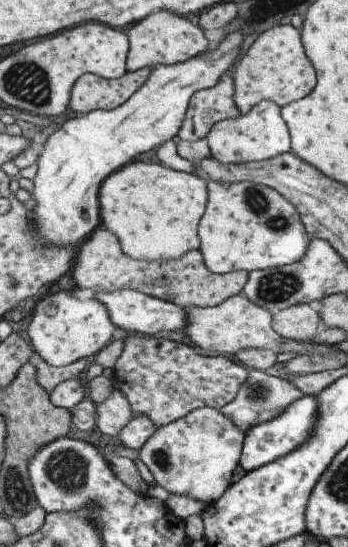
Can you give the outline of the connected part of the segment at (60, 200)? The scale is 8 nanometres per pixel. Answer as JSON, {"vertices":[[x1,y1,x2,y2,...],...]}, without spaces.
{"vertices":[[237,31,230,32,218,42,218,46,209,52,199,54,181,63,173,65,156,65,151,68,147,81,130,98,119,107,112,110,94,109,83,116,76,116,62,122,58,130,50,134,43,144,42,153,37,156,36,174,32,178,29,190,30,198,34,200,34,208,29,212,29,232,44,247,65,247,80,244,91,231,98,226,99,206,98,189,100,183,115,170,128,164,134,156,148,152,154,146,171,140,177,134,182,124,183,116,189,98,197,90,202,90,216,84,220,75,234,66,240,58,239,46,248,37]]}

